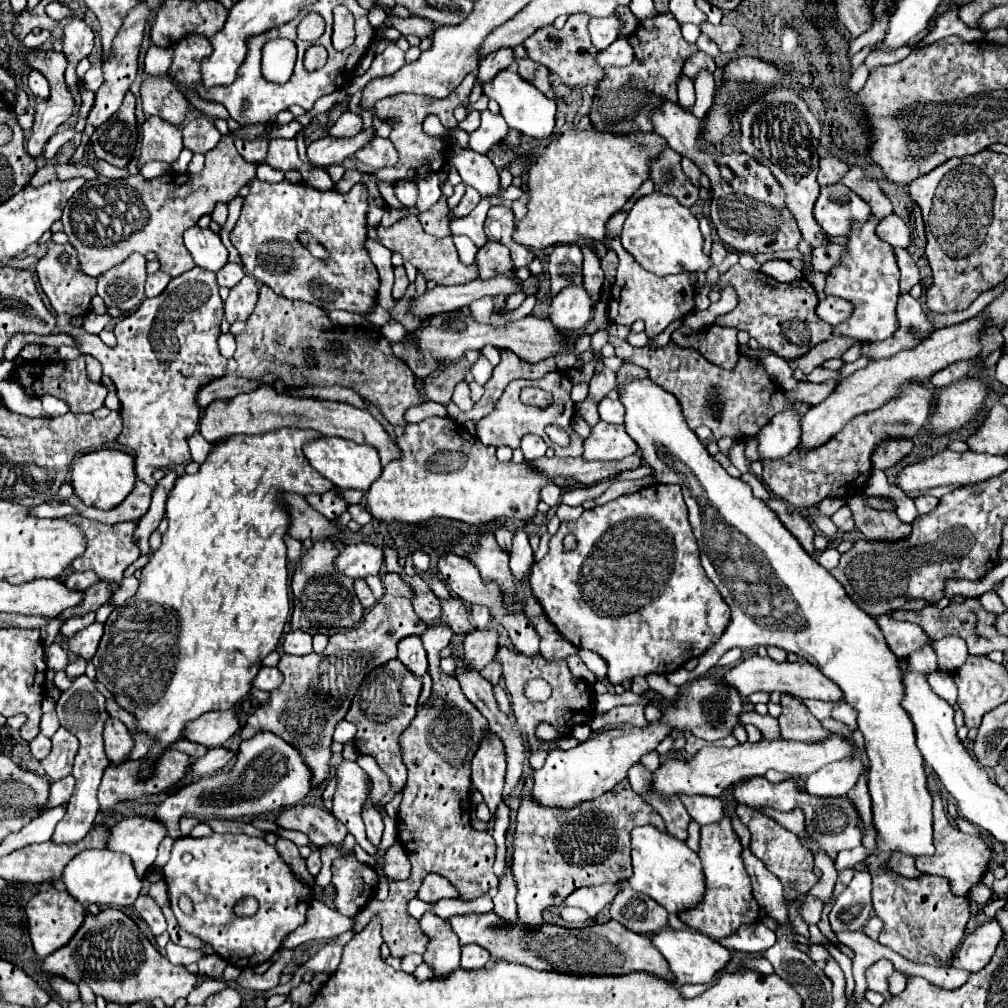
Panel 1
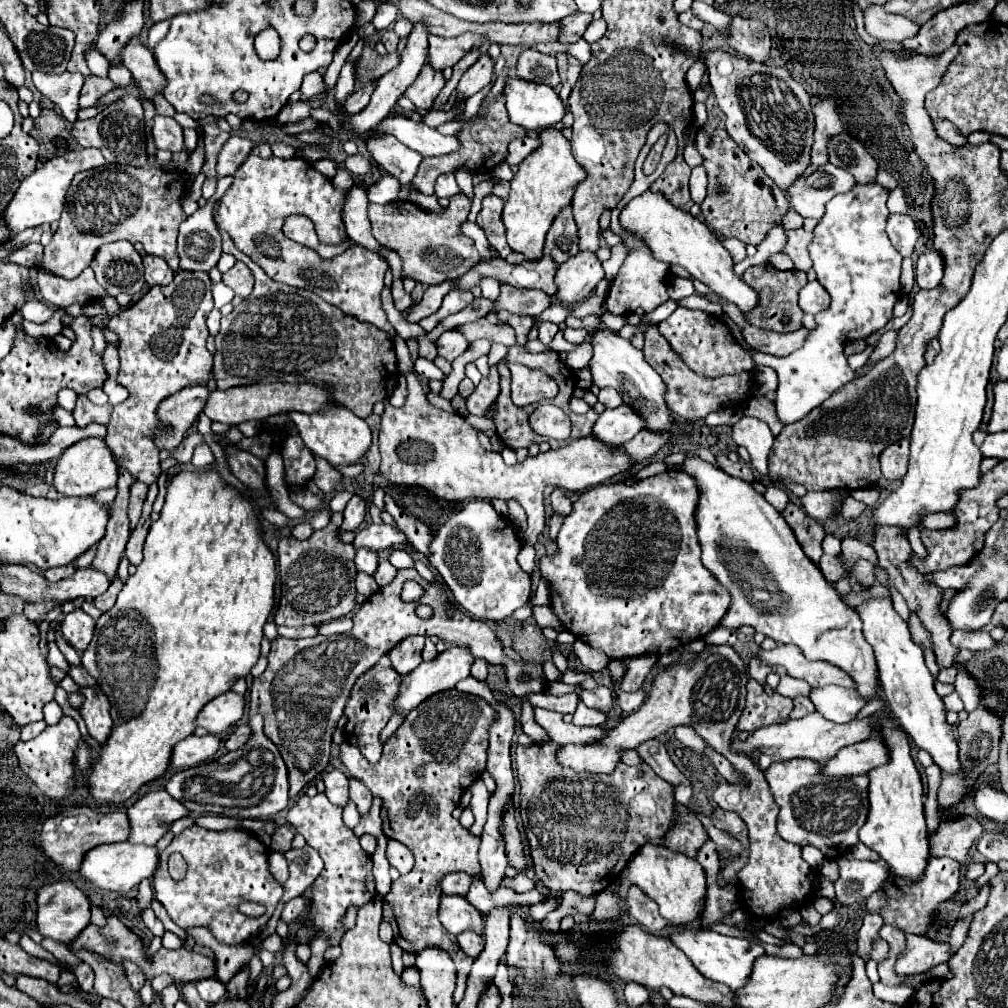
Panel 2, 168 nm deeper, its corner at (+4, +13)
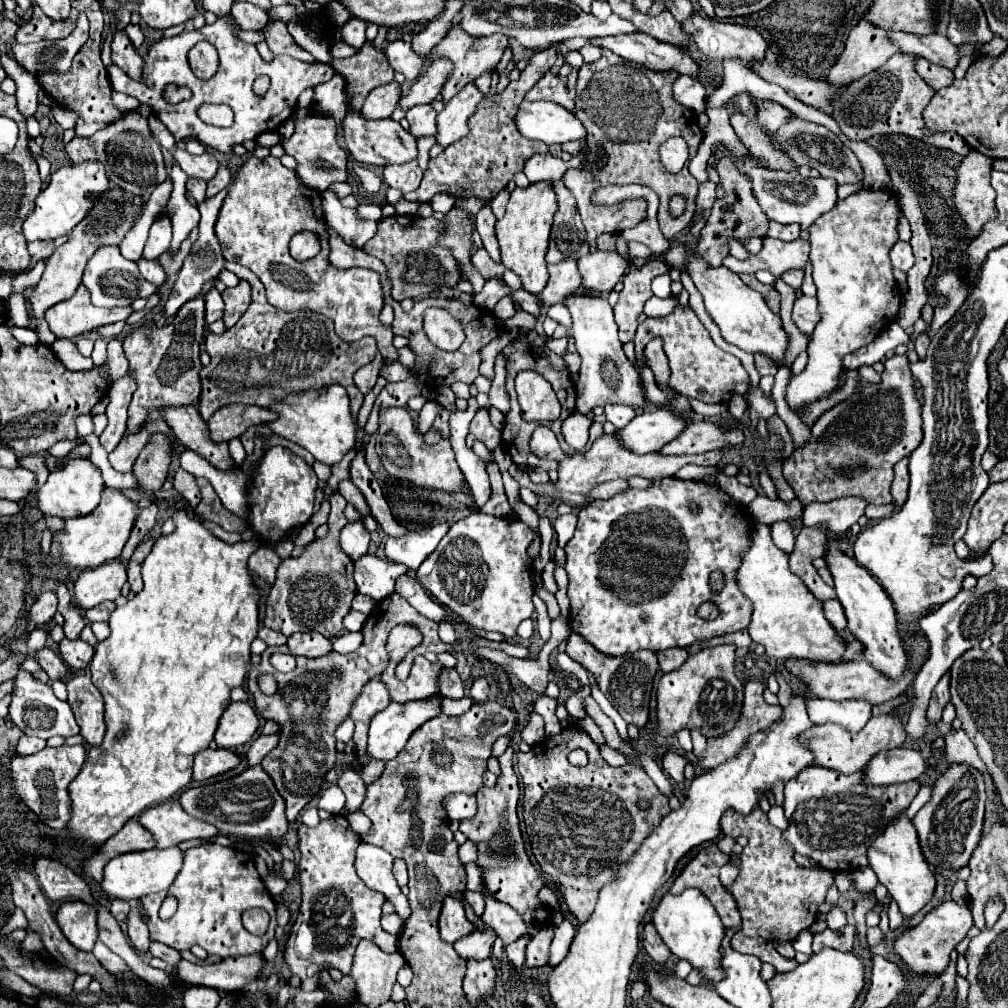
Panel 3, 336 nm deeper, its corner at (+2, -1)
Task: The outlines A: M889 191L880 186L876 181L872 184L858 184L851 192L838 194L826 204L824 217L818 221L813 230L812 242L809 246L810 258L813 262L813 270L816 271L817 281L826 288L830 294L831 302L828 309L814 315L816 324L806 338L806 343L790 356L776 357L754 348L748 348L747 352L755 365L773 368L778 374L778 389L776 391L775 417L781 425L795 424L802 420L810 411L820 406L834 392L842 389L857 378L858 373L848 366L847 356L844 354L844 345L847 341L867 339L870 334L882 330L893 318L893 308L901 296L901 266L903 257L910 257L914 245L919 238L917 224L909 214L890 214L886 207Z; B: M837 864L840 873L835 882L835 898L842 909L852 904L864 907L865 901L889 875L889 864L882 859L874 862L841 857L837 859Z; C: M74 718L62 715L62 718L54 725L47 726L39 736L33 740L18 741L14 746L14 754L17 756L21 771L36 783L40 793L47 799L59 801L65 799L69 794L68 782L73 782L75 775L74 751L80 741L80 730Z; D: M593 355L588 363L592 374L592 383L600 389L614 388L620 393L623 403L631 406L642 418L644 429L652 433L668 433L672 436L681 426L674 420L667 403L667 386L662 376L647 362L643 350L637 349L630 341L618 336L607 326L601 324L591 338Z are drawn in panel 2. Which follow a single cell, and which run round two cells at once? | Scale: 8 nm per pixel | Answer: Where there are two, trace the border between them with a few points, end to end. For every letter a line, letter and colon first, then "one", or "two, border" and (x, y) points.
A: two, border (889, 213), (886, 217), (884, 230), (889, 242), (903, 256)
B: one
C: one
D: one

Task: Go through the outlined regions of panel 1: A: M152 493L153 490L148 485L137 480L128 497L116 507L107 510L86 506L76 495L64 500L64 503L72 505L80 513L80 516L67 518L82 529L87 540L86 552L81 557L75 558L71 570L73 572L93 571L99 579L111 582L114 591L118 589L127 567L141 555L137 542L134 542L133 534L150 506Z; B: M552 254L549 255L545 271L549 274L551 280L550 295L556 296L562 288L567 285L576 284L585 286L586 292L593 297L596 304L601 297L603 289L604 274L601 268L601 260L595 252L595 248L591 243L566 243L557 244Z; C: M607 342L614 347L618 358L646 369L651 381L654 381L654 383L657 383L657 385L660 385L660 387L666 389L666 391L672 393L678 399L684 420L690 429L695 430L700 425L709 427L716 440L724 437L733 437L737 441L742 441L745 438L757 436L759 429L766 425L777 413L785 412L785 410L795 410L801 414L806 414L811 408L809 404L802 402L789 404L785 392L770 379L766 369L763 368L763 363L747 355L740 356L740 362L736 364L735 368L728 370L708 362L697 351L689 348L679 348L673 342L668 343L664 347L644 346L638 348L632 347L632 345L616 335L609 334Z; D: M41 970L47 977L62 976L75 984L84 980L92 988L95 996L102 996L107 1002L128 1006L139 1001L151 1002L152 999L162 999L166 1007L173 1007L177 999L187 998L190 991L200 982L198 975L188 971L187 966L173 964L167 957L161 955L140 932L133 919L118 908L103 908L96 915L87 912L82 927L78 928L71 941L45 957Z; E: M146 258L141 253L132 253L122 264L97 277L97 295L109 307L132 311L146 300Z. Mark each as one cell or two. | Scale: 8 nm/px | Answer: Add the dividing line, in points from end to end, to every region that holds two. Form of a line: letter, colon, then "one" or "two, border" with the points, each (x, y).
A: two, border (80, 516), (86, 516), (106, 523), (125, 520), (137, 523)
B: two, border (579, 244), (582, 256), (581, 276), (583, 284)
C: one
D: one
E: one

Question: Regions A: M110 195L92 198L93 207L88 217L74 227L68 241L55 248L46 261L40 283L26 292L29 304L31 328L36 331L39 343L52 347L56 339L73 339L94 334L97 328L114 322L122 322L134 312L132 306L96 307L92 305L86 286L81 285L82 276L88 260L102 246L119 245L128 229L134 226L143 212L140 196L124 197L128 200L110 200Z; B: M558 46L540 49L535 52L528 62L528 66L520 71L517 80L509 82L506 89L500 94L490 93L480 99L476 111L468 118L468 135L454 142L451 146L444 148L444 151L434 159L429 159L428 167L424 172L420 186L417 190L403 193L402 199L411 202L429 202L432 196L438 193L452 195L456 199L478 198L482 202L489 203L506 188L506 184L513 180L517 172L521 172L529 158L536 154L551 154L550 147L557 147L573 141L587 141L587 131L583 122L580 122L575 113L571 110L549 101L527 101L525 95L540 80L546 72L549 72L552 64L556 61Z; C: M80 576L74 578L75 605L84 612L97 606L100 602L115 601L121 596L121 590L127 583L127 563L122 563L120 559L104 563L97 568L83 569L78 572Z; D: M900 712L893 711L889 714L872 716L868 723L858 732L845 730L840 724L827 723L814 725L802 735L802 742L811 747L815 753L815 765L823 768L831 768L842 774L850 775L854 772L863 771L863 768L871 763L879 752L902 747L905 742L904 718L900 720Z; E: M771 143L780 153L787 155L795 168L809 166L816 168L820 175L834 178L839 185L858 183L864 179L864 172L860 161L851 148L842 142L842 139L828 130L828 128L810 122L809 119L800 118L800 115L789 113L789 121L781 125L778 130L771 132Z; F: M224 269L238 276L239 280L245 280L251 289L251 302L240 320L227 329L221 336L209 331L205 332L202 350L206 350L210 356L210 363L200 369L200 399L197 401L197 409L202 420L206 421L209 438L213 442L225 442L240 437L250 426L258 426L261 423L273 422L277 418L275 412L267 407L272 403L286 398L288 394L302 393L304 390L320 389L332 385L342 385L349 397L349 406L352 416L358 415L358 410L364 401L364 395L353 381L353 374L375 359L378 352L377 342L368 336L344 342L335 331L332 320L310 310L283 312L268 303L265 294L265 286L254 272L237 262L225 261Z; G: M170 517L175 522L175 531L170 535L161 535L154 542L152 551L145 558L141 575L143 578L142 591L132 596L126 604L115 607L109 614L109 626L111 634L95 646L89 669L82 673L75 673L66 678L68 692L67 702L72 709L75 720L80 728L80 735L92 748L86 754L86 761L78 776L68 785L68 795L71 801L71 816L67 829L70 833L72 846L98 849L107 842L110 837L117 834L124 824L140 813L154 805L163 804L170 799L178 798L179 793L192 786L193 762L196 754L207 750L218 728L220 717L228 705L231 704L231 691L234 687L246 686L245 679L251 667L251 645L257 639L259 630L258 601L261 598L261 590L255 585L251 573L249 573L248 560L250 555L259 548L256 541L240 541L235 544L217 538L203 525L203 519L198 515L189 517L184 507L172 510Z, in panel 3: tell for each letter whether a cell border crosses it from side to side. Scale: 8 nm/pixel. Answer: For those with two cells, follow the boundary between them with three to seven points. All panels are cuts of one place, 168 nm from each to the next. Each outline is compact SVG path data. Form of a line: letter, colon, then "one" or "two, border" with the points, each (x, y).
A: two, border (81, 285), (70, 297), (55, 303), (44, 315), (50, 331), (57, 338)
B: two, border (524, 98), (518, 107), (515, 117), (517, 129), (525, 137), (543, 141), (549, 147)
C: one
D: one
E: one
F: two, border (266, 407), (243, 403), (223, 405), (206, 421)
G: two, border (88, 670), (91, 682), (101, 693), (104, 703), (105, 732), (100, 743), (92, 747)

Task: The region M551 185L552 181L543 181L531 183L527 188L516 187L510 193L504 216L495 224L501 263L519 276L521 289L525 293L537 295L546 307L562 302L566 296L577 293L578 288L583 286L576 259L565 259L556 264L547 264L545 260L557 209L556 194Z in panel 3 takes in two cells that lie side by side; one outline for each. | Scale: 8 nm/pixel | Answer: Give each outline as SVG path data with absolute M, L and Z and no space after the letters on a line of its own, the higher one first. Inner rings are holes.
M543 181L531 183L527 188L516 187L510 193L504 216L495 224L501 263L519 276L521 289L532 295L542 293L549 278L545 257L557 209L556 194L551 185L552 181Z
M565 259L556 264L547 264L549 278L542 293L537 294L546 307L558 304L572 293L577 293L582 287L583 278L580 275L576 259Z

